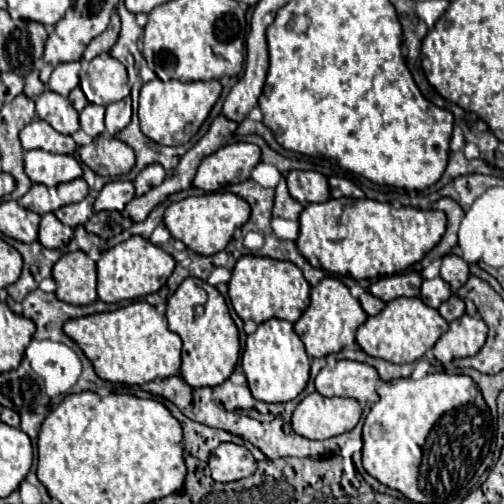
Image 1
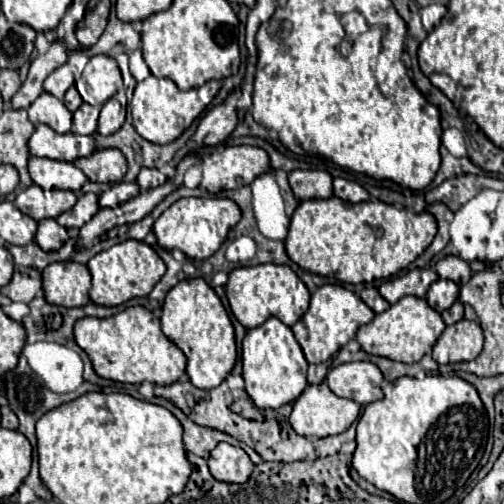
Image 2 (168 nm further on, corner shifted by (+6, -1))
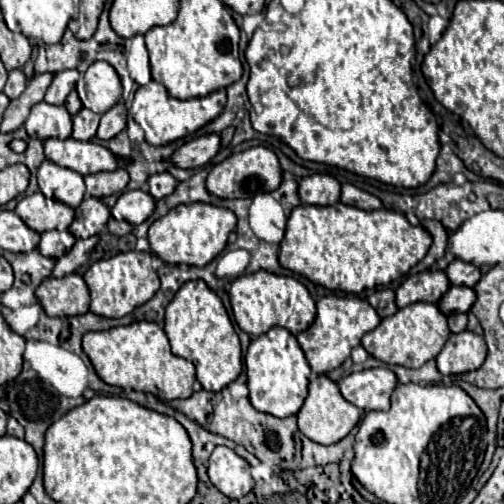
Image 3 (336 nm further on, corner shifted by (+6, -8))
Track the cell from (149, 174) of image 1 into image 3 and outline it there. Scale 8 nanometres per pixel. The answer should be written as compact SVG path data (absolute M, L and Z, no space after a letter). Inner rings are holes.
M162 172L162 174L154 174L148 178L148 192L152 194L152 198L160 200L164 196L168 196L170 192L174 192L178 180L174 176L170 176L168 172Z

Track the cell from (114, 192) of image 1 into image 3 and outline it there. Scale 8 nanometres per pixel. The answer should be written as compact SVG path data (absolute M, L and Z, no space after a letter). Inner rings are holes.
M126 190L118 196L110 208L112 218L126 220L130 224L142 224L154 212L154 198L144 190Z

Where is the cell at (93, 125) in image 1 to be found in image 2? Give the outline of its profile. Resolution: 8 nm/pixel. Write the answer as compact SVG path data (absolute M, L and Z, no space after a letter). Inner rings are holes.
M82 103L76 109L76 113L74 113L72 131L78 133L78 135L92 135L92 133L96 133L98 113L100 113L100 107L92 107L88 103Z

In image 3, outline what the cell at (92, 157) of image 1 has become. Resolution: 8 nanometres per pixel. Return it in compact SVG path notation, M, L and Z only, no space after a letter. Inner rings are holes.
M116 168L110 172L98 172L84 176L86 190L94 198L104 198L112 194L120 194L128 184L128 172L124 168Z

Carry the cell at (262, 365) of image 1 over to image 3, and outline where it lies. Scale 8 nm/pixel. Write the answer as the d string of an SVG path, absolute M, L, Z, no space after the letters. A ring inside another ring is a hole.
M280 326L270 328L266 334L250 342L244 362L246 362L250 402L256 410L272 414L276 418L286 418L302 408L302 402L308 394L308 378L312 370L294 334L290 334L288 338L286 328Z

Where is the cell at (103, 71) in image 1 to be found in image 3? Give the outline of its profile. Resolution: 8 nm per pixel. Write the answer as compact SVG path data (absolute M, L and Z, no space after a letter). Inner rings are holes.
M94 62L76 84L83 107L96 114L110 110L122 96L122 84L108 62Z

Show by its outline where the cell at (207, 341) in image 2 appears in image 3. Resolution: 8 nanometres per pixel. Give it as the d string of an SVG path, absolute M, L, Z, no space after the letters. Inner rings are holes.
M204 280L186 282L176 292L172 302L166 306L164 332L170 340L172 352L190 360L196 366L196 378L204 390L220 392L242 372L240 340L234 332L222 300L206 286Z

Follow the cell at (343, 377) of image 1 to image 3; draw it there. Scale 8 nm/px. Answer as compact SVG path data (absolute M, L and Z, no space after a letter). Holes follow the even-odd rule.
M370 368L352 372L338 382L342 396L358 406L364 412L370 410L388 410L390 394L396 388L398 380L388 368Z

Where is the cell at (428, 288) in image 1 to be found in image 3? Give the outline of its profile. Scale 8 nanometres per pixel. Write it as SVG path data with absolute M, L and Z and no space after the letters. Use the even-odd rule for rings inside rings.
M450 286L448 292L440 298L438 308L440 308L442 314L450 316L450 314L456 314L456 312L468 312L470 306L474 304L474 300L476 300L476 296L474 296L472 288Z

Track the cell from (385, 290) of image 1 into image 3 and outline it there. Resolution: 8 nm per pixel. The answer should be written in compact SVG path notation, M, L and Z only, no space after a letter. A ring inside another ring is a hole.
M426 270L414 276L408 276L396 288L396 306L404 308L414 302L432 302L438 304L440 296L450 288L450 282L440 270Z

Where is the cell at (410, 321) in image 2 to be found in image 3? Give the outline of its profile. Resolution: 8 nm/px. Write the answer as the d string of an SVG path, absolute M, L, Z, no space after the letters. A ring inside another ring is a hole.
M416 302L406 308L400 308L394 316L384 318L372 332L364 334L362 346L370 356L382 360L386 364L398 364L406 368L420 368L428 360L436 358L442 346L450 336L446 316L438 310L436 304Z

